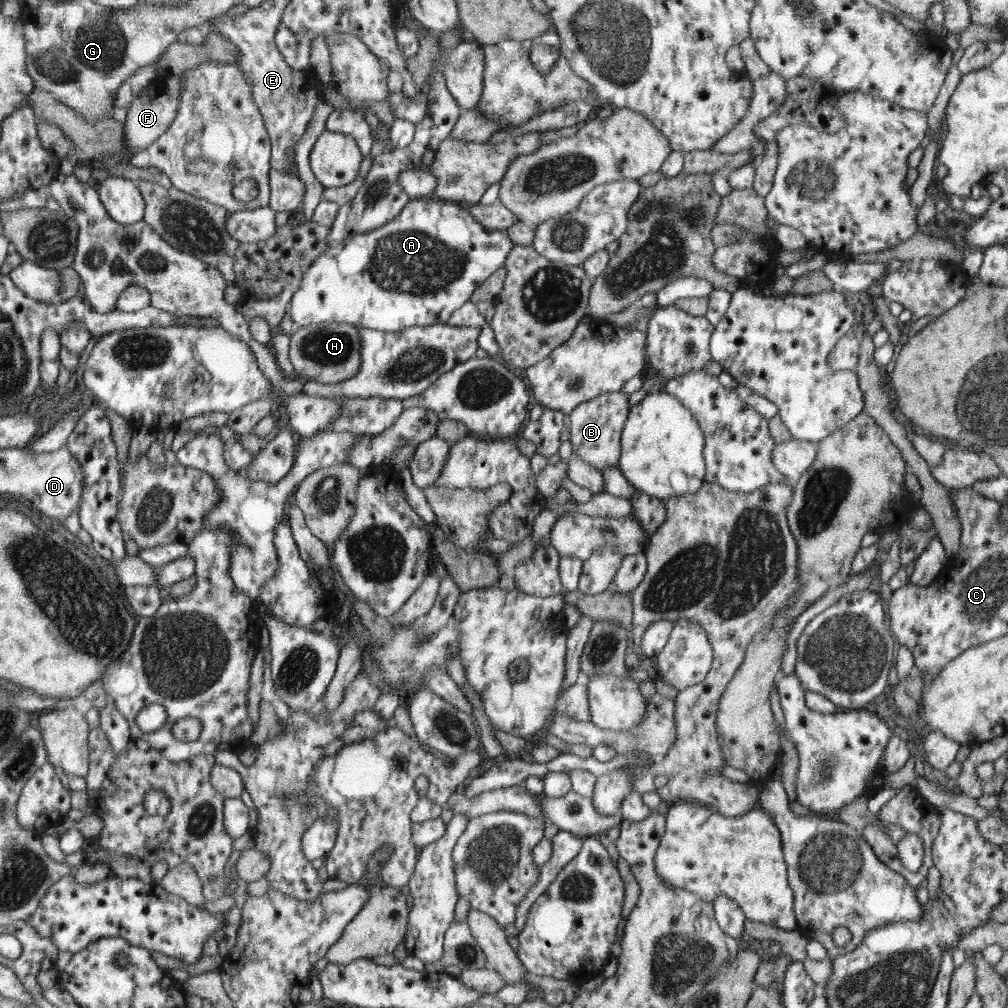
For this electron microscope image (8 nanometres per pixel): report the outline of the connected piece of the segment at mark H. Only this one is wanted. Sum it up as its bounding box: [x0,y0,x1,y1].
[289,323,362,384]

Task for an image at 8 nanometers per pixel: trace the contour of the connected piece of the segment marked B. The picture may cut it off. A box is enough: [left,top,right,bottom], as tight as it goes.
[568,391,629,470]

